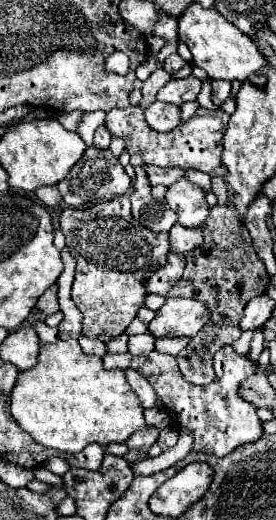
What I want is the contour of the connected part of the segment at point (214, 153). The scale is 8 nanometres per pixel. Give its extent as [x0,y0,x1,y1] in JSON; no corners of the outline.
[106,106,230,176]

